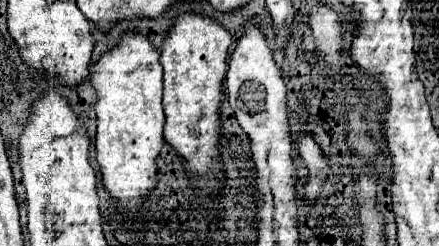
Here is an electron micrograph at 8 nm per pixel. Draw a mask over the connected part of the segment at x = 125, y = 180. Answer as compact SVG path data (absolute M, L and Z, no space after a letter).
M127 30L119 36L119 42L93 64L89 80L97 92L95 148L103 184L109 194L119 200L119 208L137 212L141 198L145 198L157 182L155 158L163 146L163 68L159 64L159 52L147 36Z

